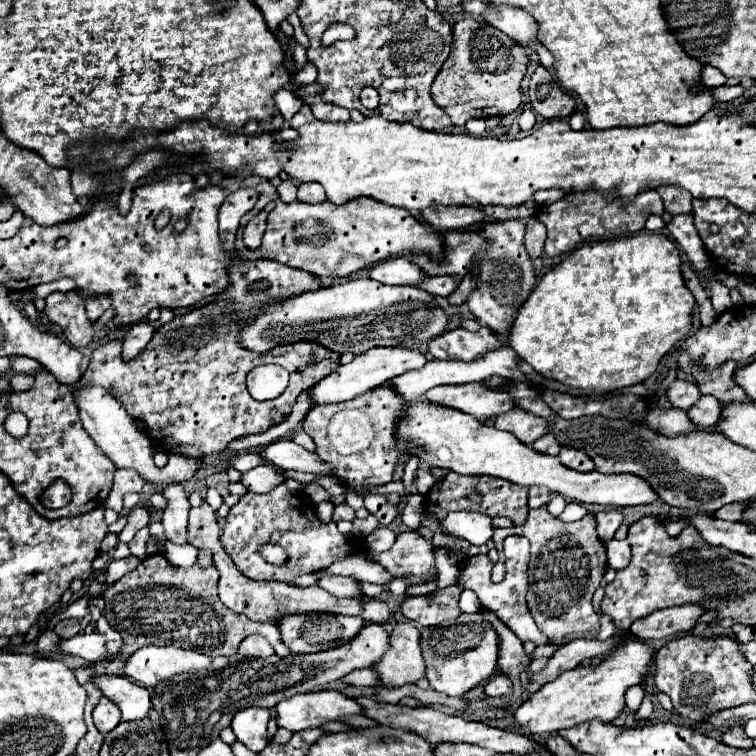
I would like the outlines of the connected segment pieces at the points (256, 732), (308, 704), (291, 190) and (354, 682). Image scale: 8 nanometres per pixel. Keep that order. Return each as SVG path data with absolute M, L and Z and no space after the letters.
M245 708L233 716L231 728L239 742L243 742L251 752L259 752L269 744L267 738L267 722L271 710L269 708Z
M317 690L281 700L275 706L275 714L281 728L299 732L307 728L319 728L331 720L341 720L345 716L363 714L363 706L341 692Z
M293 178L283 180L283 184L277 186L277 192L279 192L279 196L281 196L283 202L295 200L295 198L297 198L297 184L295 184L295 180L293 180Z
M371 668L367 670L353 670L349 672L347 676L341 678L345 684L351 684L351 686L377 686L379 684L379 674Z

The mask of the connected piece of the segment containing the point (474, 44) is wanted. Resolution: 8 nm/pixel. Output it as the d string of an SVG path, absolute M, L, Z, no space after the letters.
M463 18L453 26L453 48L431 86L431 96L457 128L463 128L469 118L507 116L521 104L519 82L525 66L527 50L523 46L491 28L491 24L483 24L483 20Z

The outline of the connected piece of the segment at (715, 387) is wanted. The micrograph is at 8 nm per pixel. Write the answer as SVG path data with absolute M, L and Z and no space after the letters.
M681 356L679 368L695 378L701 394L715 396L723 406L731 404L731 402L751 402L747 392L743 392L743 388L737 386L733 380L733 374L737 368L735 362L727 362L727 364L723 364L723 368L719 368L719 372L711 372L711 376L707 376L705 372L695 374L695 368L691 368L691 364L687 364L687 360L683 360L683 356Z

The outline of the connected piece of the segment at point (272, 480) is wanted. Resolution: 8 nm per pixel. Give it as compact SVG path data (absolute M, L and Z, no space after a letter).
M259 465L245 474L241 474L241 484L249 490L249 492L269 492L273 488L273 484L280 484L288 478L295 478L297 482L303 482L303 474L299 472L291 472L291 470L282 470L271 466Z

